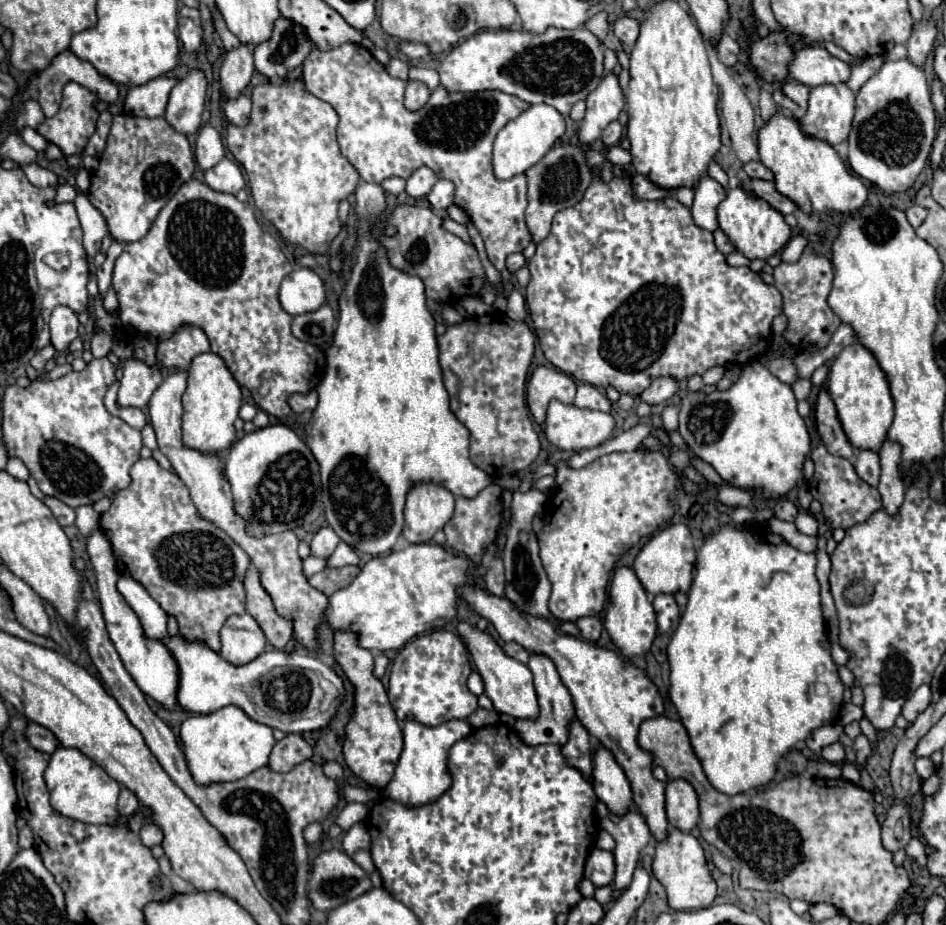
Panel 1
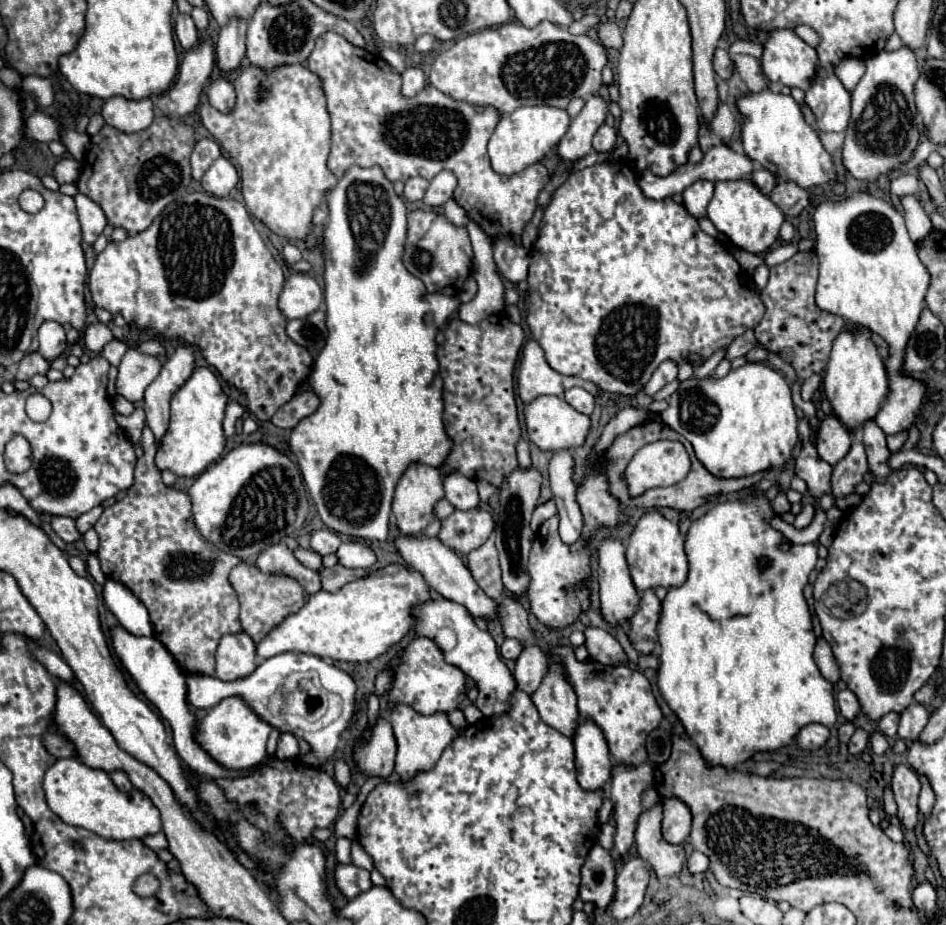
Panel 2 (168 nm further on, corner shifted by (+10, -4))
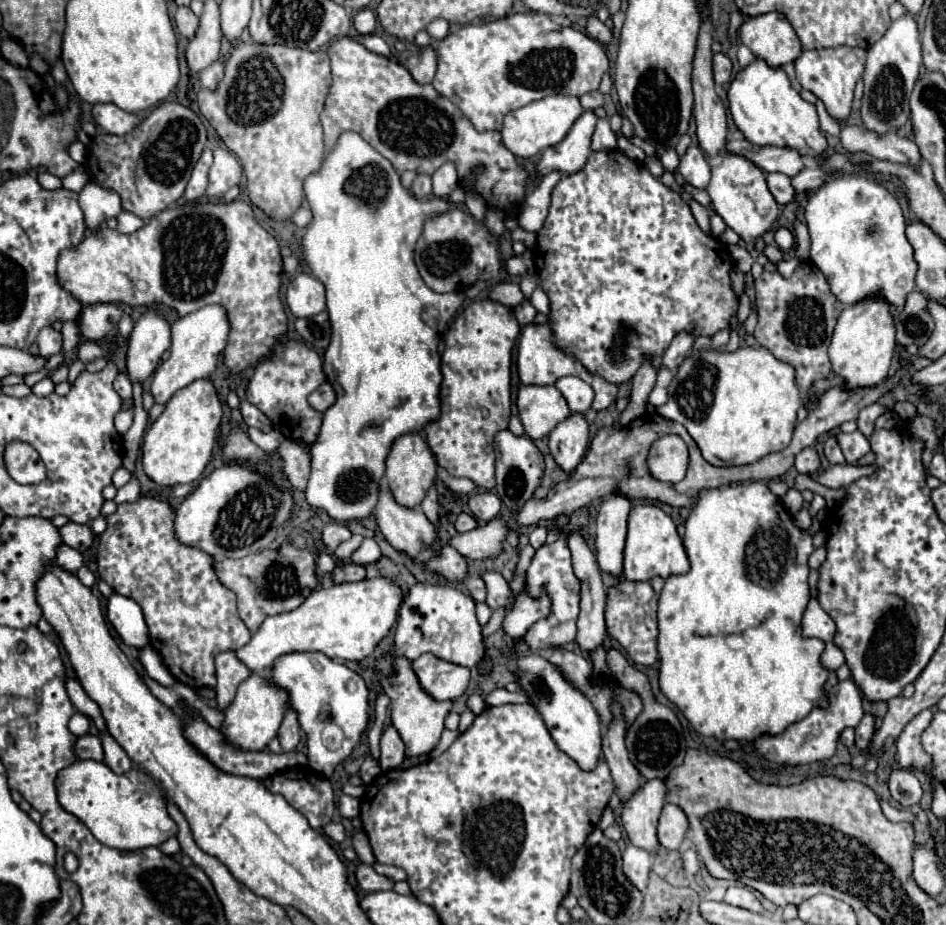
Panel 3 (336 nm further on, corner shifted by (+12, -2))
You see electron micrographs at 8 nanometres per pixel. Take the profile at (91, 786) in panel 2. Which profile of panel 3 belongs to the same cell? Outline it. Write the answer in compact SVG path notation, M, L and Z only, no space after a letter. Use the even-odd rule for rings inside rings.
M76 761L58 775L56 787L60 805L86 823L92 835L108 847L128 851L158 847L178 833L166 809L164 789L138 765L124 775L116 775L106 763Z

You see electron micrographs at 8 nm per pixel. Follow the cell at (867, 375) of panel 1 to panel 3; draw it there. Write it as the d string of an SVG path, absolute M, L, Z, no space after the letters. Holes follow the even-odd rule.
M874 295L846 307L840 313L828 355L834 373L846 379L846 387L868 387L886 379L894 357L894 349L896 349L896 327L892 307L884 297Z

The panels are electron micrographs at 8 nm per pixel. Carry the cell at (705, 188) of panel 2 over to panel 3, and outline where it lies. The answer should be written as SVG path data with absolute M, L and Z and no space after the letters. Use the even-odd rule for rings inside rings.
M694 143L680 157L678 171L684 177L684 181L690 183L696 189L706 189L708 183L710 183L710 165L708 165L708 159L700 151L700 147L694 145Z

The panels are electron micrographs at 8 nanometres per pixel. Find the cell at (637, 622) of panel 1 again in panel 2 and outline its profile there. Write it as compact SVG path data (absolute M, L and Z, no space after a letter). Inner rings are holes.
M602 541L598 547L598 577L600 577L600 607L602 617L612 627L620 621L630 621L640 605L620 541Z

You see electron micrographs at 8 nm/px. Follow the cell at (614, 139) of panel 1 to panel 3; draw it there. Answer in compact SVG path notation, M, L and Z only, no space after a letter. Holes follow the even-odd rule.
M598 119L596 131L592 135L592 151L614 151L616 149L616 135L610 129L608 119Z

